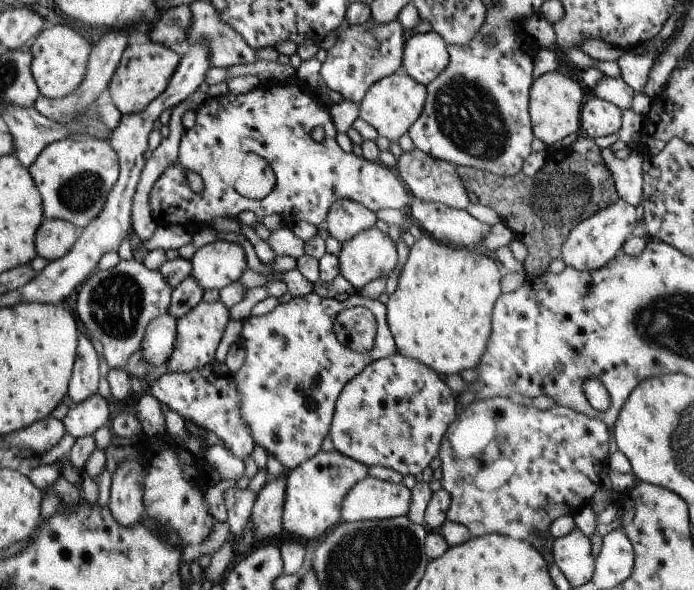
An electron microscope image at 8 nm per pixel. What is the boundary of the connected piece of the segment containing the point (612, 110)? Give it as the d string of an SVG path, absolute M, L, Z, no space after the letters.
M587 95L580 110L581 130L589 136L607 136L619 130L621 110L612 102Z

